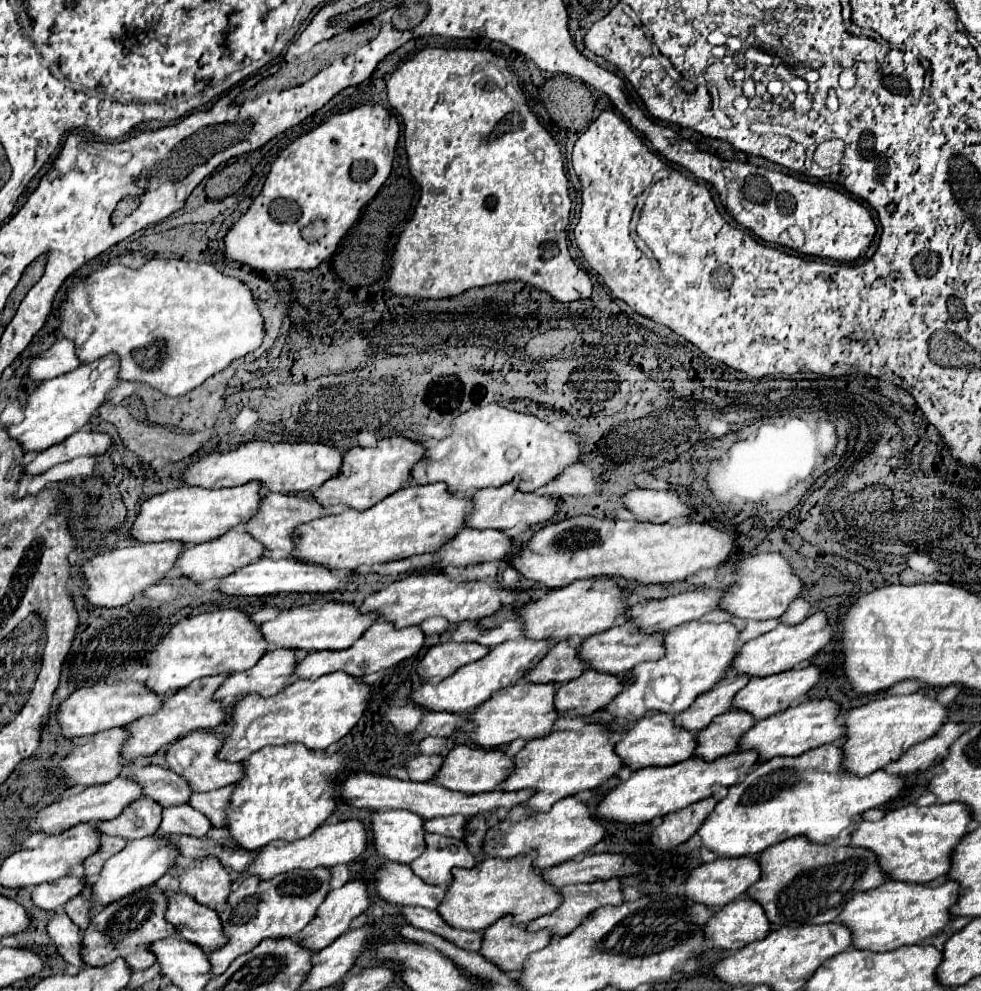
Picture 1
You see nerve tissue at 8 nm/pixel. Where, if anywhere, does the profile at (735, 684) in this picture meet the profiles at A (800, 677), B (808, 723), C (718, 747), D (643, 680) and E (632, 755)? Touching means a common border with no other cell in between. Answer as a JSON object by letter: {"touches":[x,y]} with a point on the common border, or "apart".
{"A":{"touches":[739,691]},"B":"apart","C":{"touches":[713,719]},"D":{"touches":[704,693]},"E":{"touches":[683,725]}}

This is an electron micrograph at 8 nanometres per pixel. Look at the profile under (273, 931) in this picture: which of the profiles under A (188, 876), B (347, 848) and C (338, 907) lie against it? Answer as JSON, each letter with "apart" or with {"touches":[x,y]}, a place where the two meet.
{"A":{"touches":[230,894]},"B":{"touches":[284,872]},"C":{"touches":[315,915]}}

